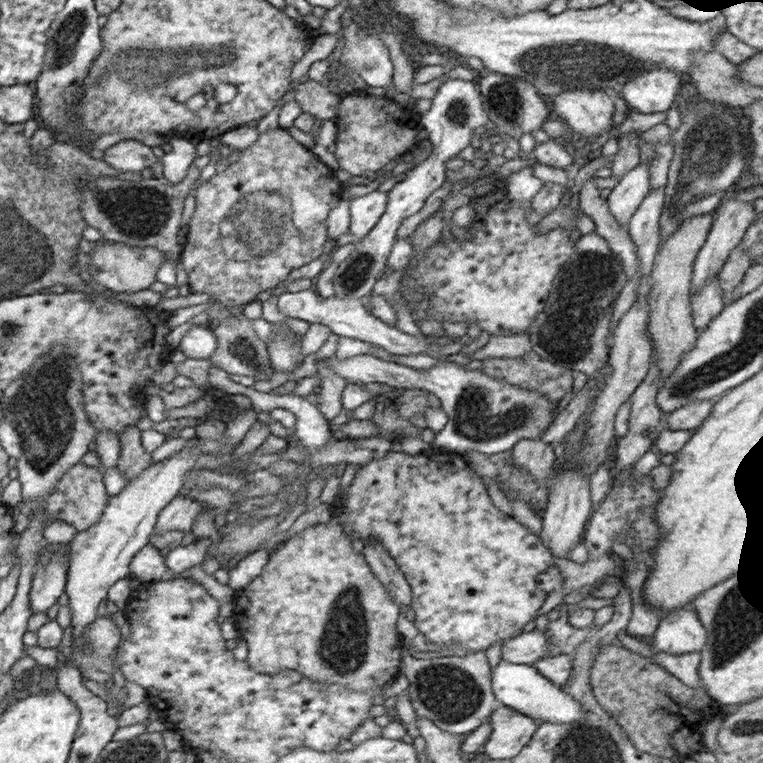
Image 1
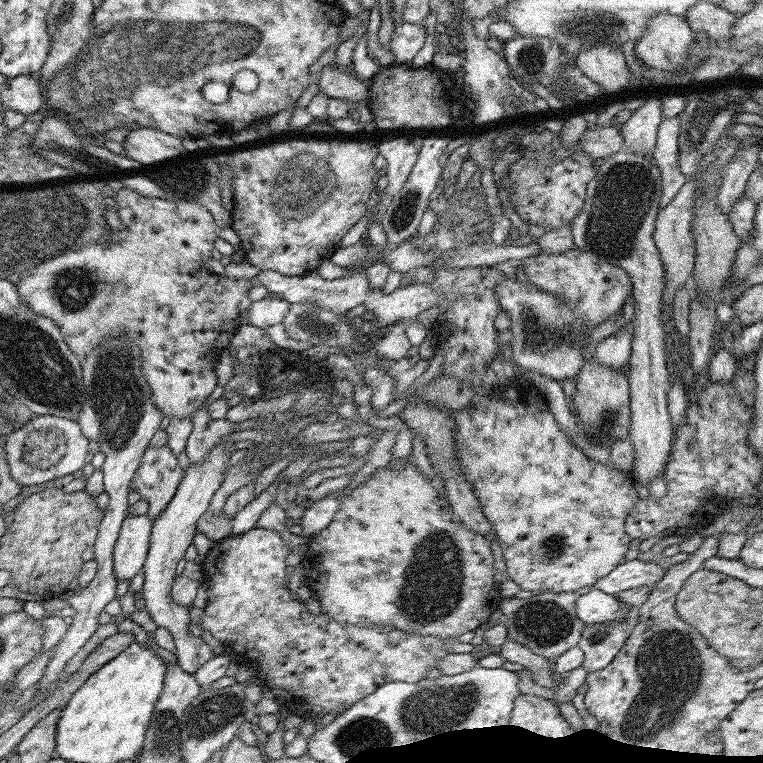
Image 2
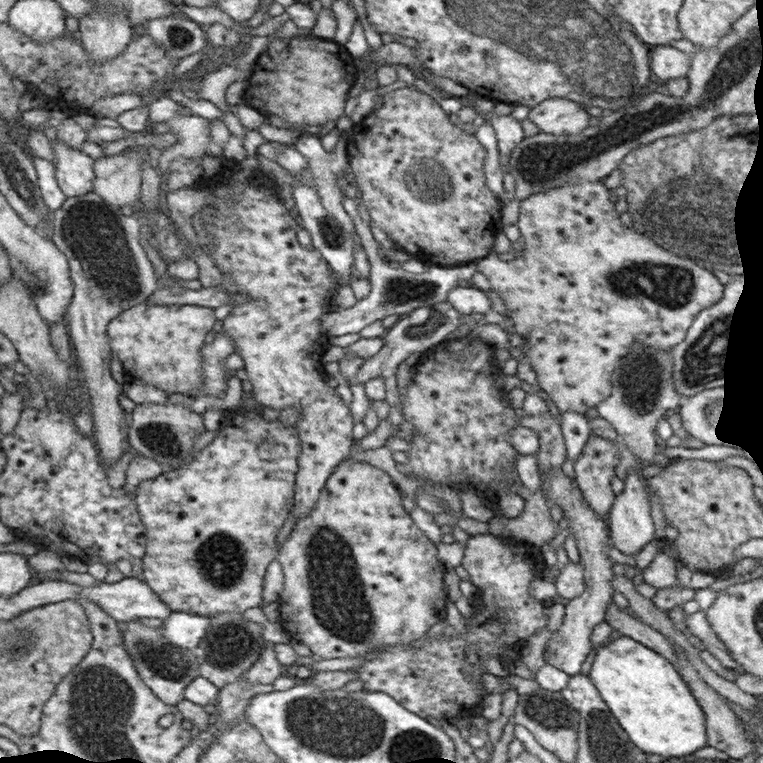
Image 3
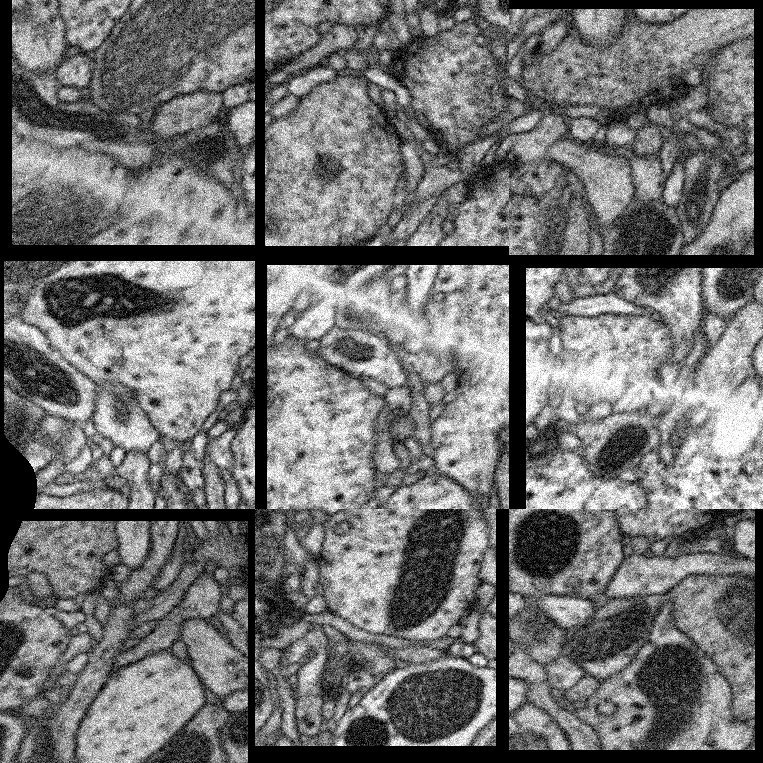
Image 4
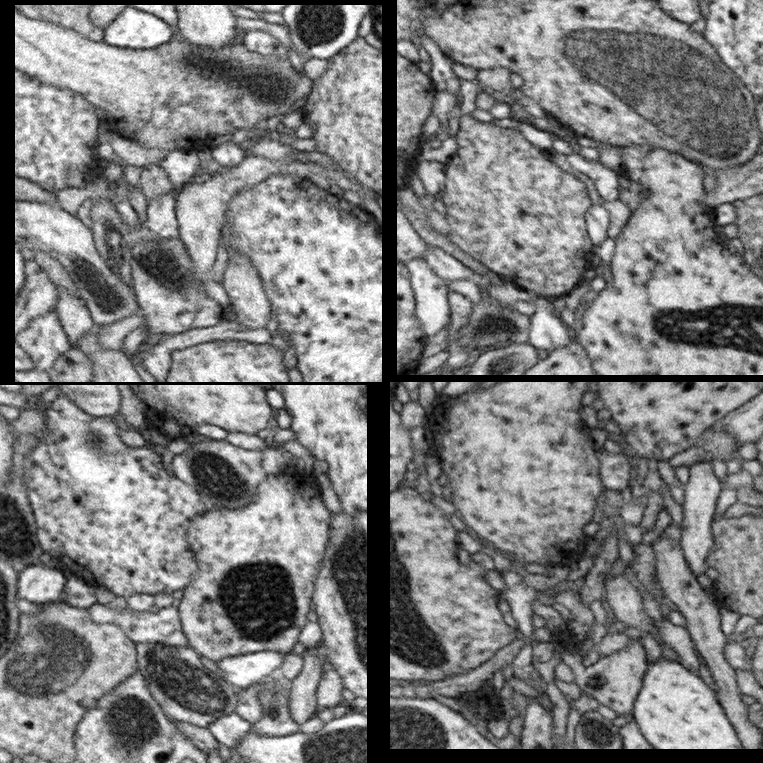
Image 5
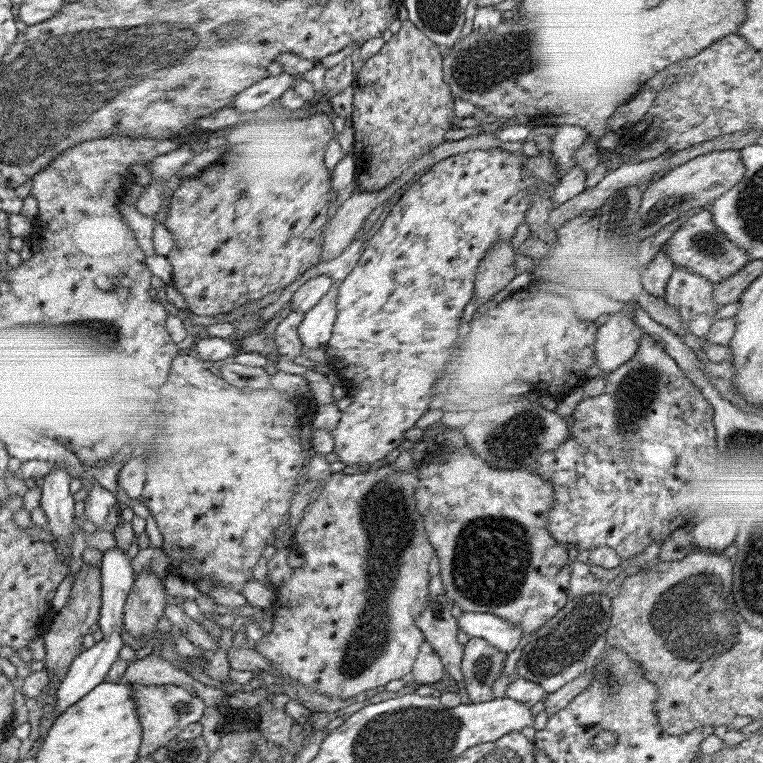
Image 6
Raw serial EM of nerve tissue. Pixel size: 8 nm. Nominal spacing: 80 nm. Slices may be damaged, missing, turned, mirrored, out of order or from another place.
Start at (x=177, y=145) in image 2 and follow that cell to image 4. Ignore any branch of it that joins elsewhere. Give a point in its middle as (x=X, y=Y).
(x=180, y=115)

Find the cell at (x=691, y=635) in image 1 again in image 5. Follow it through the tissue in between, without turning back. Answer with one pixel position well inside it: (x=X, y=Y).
(x=38, y=585)

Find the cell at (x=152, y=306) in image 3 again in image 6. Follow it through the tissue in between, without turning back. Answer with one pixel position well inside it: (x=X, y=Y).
(x=550, y=347)

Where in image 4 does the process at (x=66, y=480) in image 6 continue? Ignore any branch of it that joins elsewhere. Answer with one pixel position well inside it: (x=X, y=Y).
(x=133, y=528)

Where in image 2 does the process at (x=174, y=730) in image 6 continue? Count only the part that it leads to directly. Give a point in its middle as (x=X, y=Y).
(x=173, y=533)

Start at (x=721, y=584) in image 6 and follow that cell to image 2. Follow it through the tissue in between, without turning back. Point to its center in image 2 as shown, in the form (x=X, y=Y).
(x=754, y=624)

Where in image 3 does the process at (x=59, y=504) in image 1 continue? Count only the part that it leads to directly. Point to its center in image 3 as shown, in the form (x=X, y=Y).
(x=593, y=470)

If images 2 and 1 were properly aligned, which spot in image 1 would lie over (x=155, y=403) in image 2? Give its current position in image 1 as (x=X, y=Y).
(x=81, y=430)

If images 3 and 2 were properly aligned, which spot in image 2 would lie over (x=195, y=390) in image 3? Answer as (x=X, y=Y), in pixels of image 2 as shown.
(x=556, y=356)

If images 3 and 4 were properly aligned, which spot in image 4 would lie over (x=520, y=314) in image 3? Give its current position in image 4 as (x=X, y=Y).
(x=241, y=334)

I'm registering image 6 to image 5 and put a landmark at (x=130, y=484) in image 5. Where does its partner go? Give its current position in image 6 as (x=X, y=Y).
(x=614, y=433)

